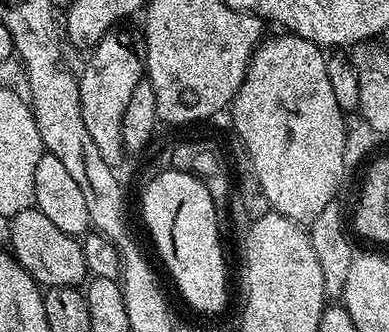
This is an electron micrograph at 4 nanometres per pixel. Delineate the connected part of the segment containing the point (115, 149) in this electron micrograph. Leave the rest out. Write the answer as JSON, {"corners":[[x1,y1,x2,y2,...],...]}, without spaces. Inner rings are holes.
{"corners":[[109,32,96,43,91,51,92,59,84,66,84,71,79,71,80,103,82,104,82,120,86,120,86,129,90,132,90,140,98,147,102,160,113,168,119,167,119,162,126,158,126,151,122,144,122,116,126,113,126,104,130,100,130,92,134,92,135,86,142,80,145,73,141,55,128,42,123,42,116,32]]}

